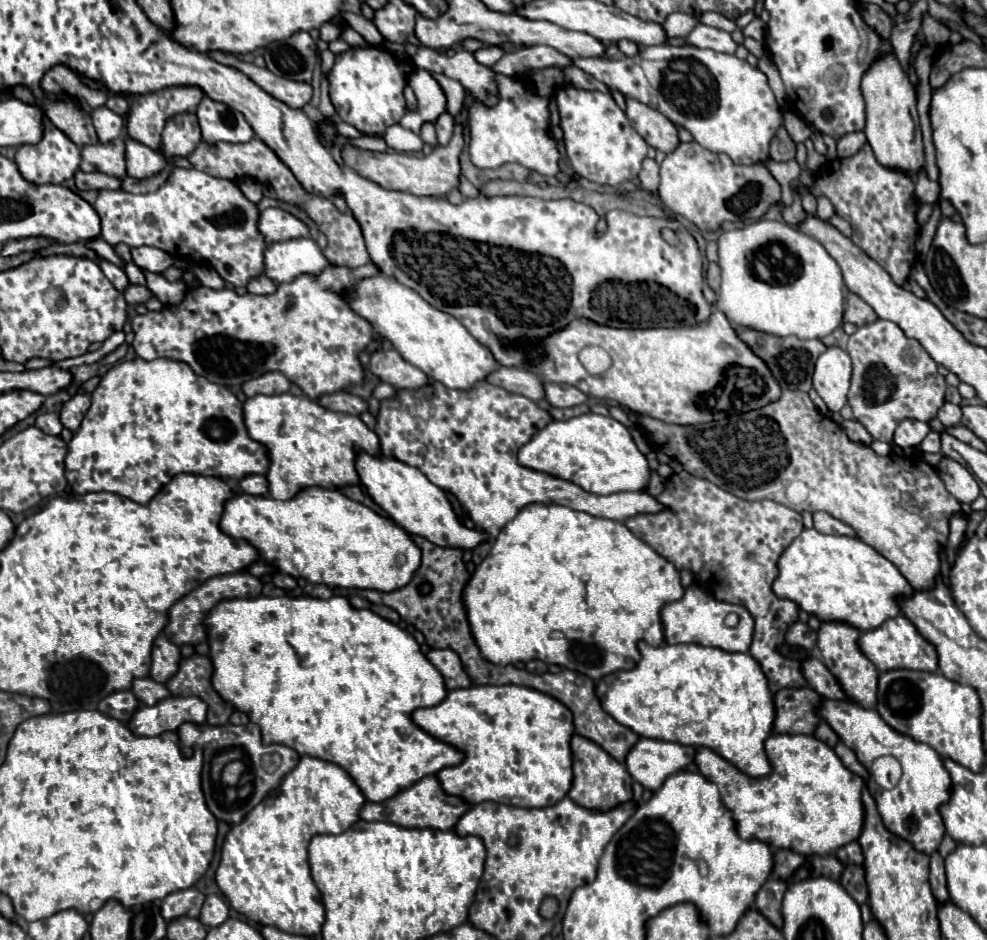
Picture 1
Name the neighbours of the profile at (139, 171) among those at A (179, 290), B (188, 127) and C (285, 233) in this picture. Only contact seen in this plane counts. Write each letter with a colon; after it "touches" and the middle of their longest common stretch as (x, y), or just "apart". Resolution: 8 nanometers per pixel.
A: apart
B: touches (163, 156)
C: apart

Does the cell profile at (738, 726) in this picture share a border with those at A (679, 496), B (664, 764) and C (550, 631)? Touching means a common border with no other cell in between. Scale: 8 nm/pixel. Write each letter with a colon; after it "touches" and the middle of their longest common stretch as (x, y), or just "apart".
A: touches (762, 670)
B: touches (669, 741)
C: touches (637, 662)

